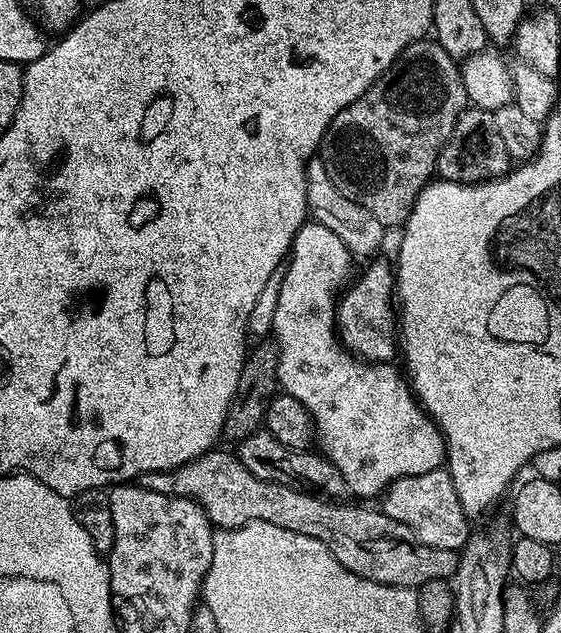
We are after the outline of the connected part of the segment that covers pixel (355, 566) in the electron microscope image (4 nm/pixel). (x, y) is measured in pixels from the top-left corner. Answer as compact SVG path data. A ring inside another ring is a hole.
M221 449L208 450L173 470L142 474L139 485L167 496L193 498L208 512L214 527L223 530L234 530L252 522L266 522L311 536L326 546L343 568L379 584L419 588L428 582L452 579L457 570L458 551L423 544L423 540L419 540L407 524L391 520L384 510L368 510L365 504L341 506L345 504L326 500L307 490L259 480L259 476L251 476L251 472L247 472L247 468L243 468L241 461L230 451L228 454Z

